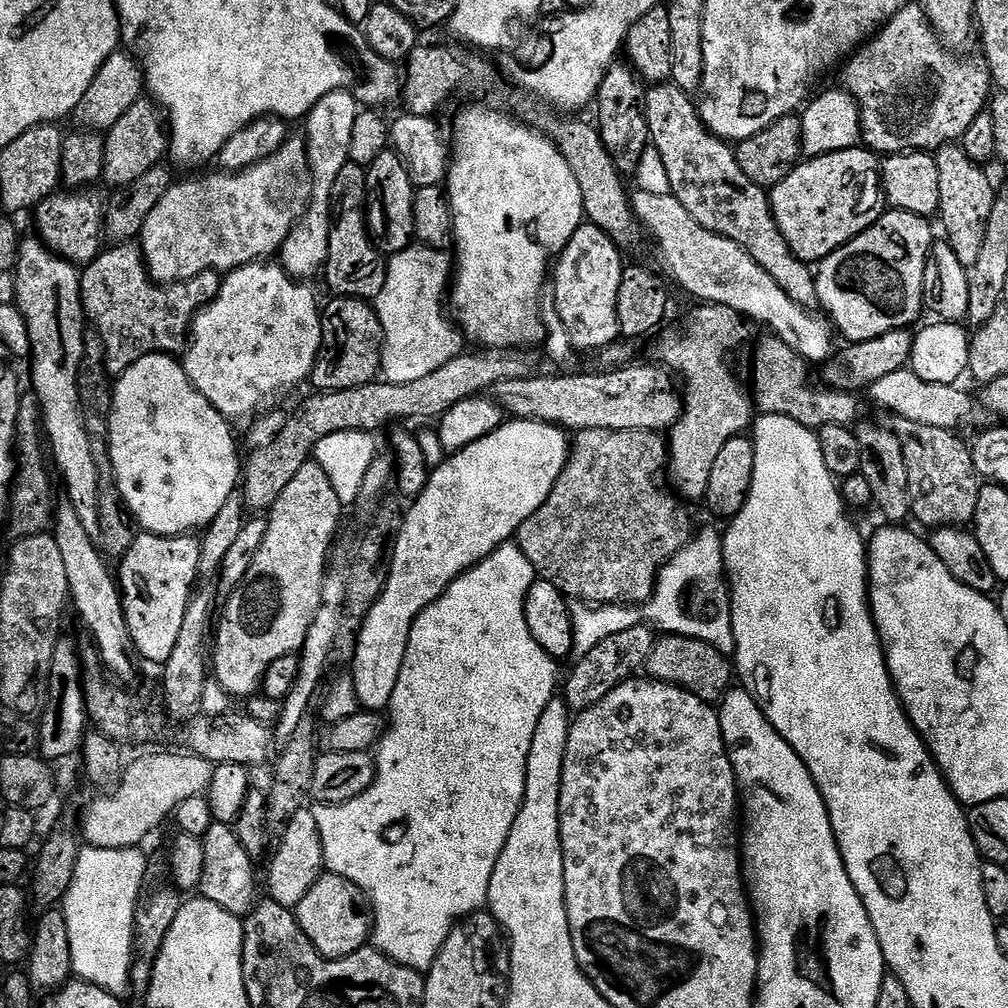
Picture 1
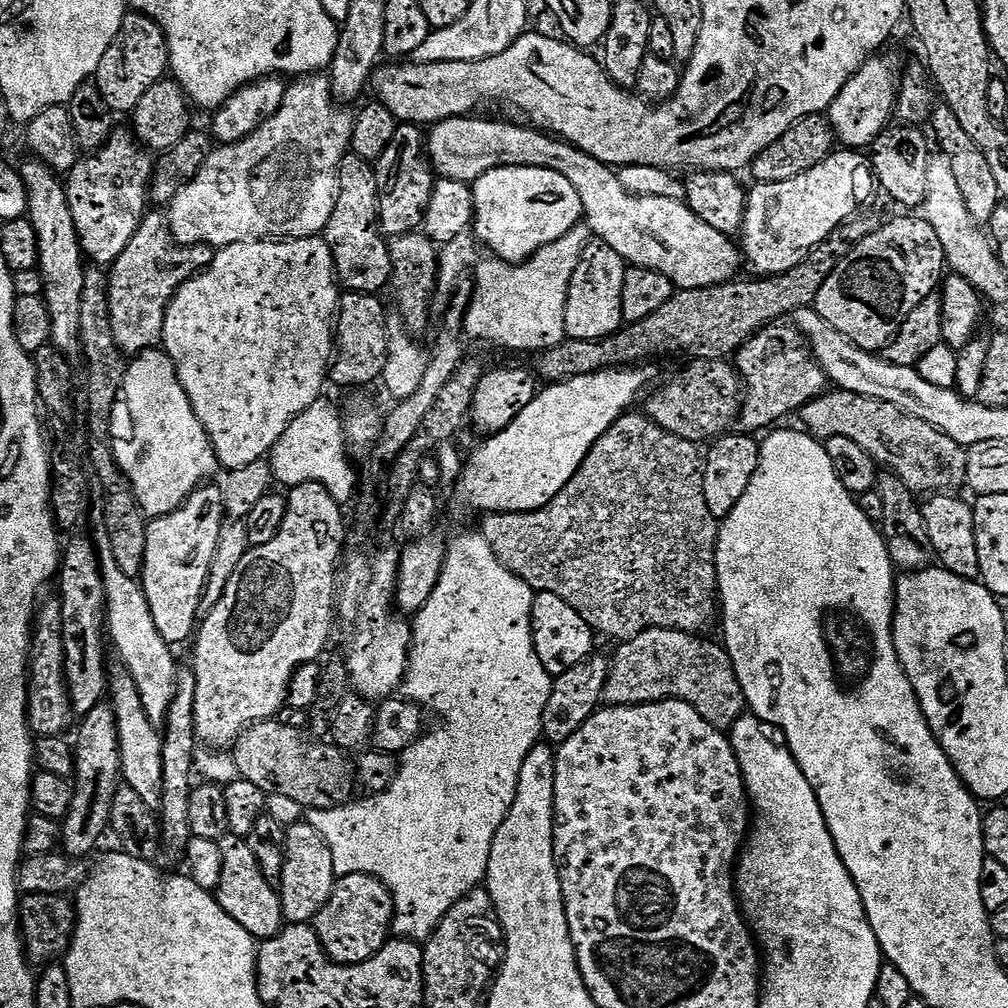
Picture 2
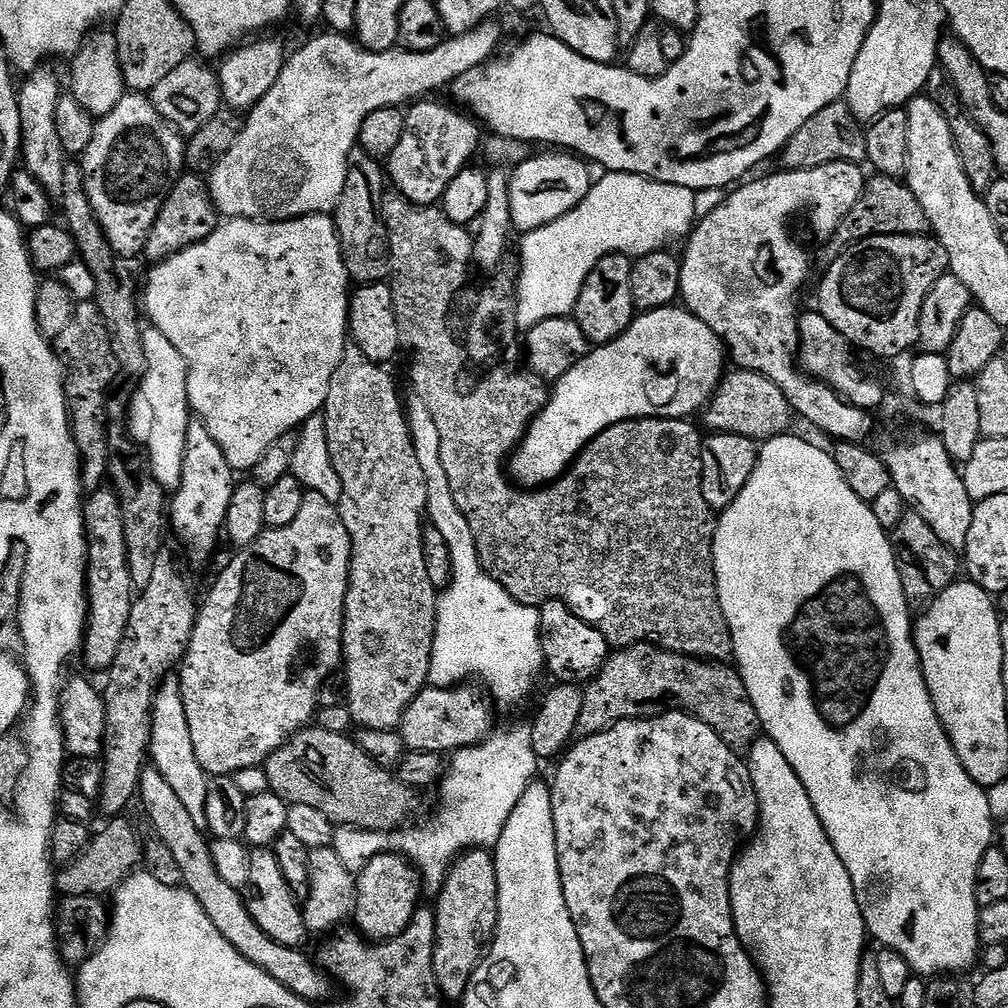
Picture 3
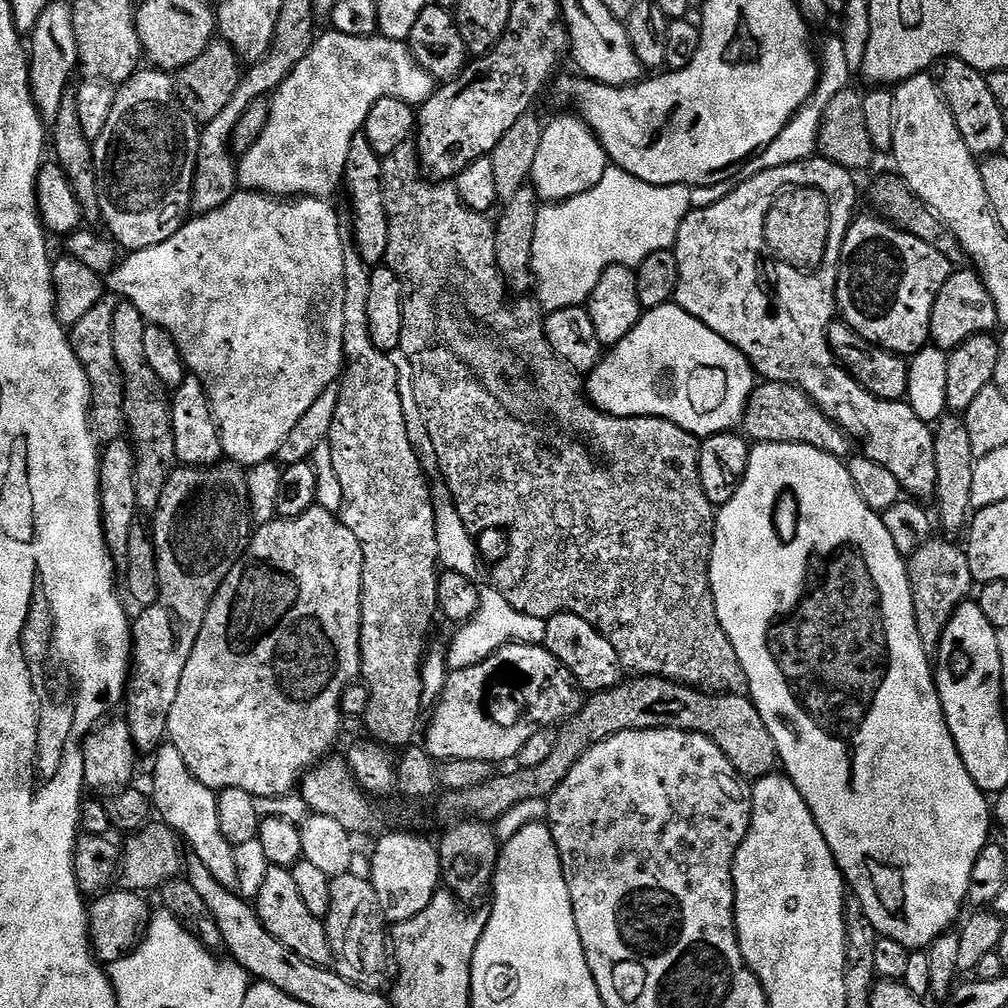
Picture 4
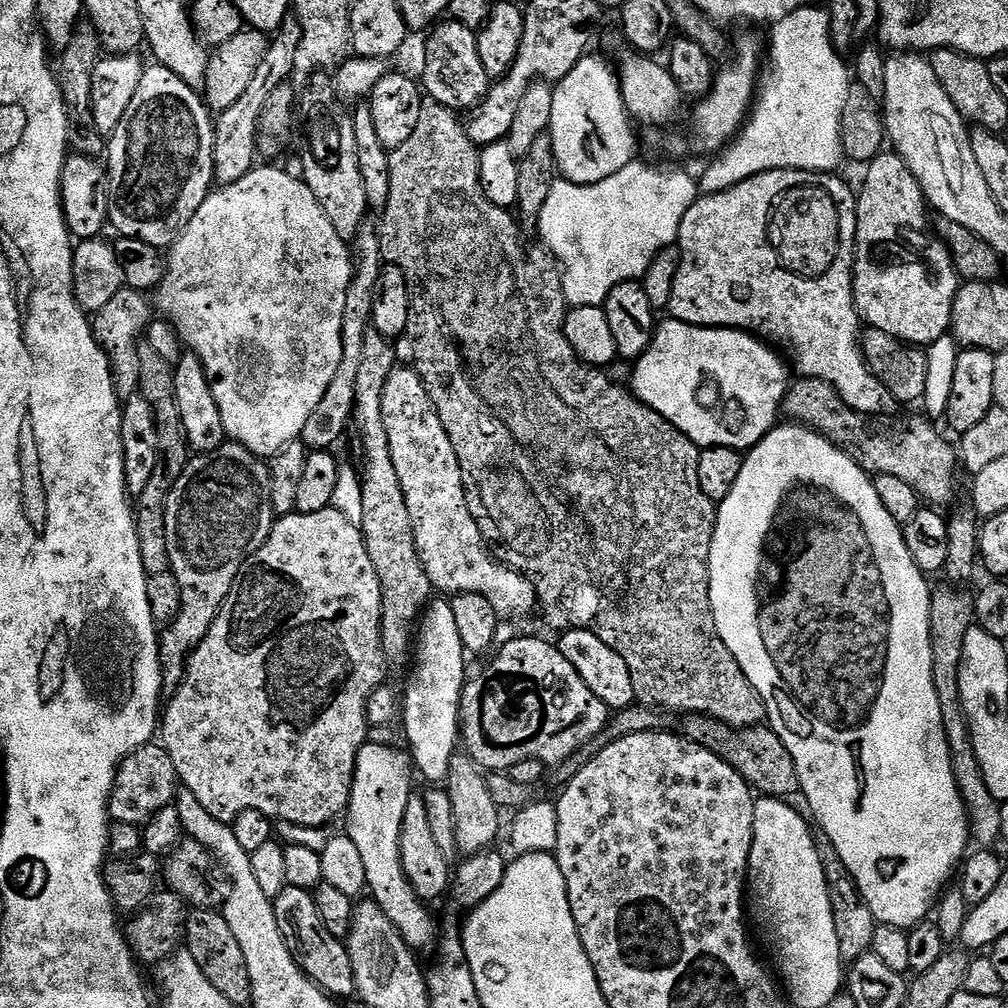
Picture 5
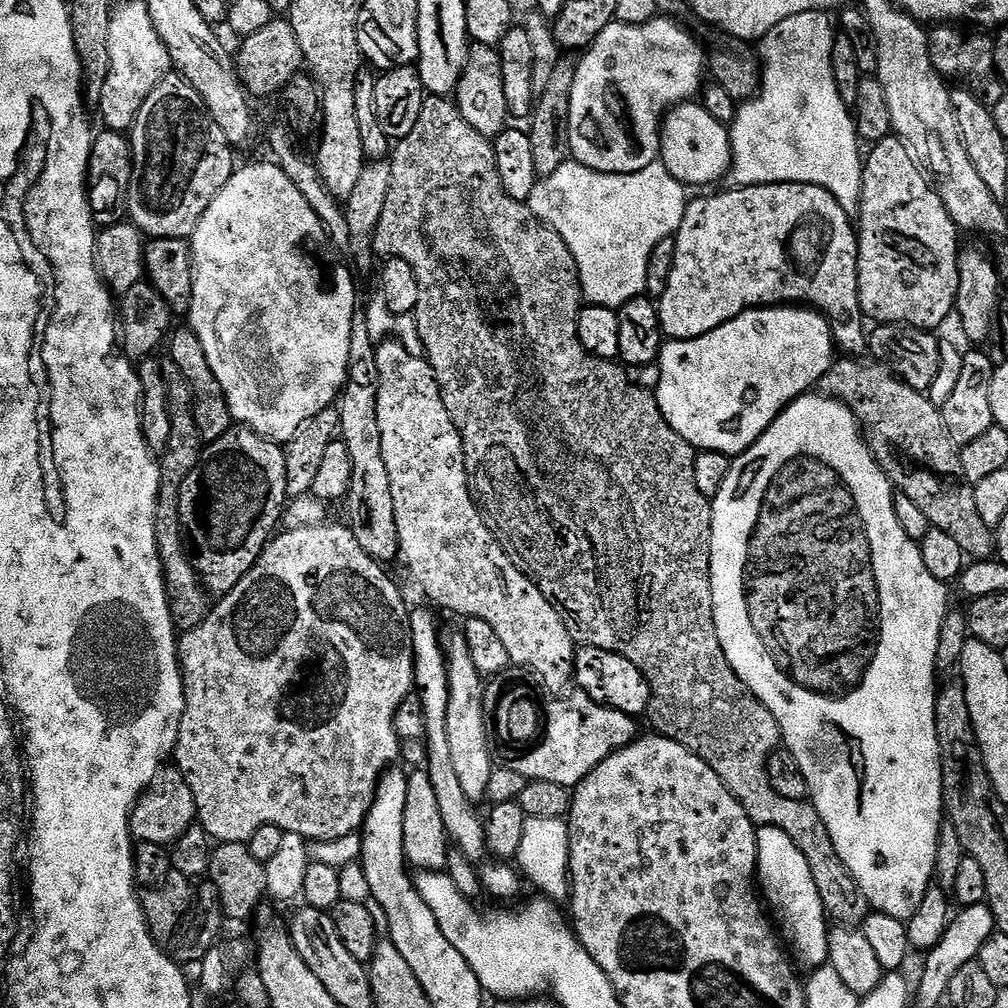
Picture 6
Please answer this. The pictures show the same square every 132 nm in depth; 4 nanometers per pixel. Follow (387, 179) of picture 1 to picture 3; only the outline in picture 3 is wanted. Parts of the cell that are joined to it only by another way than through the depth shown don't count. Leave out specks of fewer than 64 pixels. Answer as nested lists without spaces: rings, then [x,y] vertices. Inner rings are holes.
[[[436,98],[415,101],[405,111],[398,147],[386,161],[386,176],[396,187],[393,189],[411,204],[423,208],[439,205],[442,194],[446,194],[446,186],[450,186],[454,177],[473,163],[472,155],[475,152],[477,155],[482,148],[481,125],[459,107],[448,104],[439,104]]]

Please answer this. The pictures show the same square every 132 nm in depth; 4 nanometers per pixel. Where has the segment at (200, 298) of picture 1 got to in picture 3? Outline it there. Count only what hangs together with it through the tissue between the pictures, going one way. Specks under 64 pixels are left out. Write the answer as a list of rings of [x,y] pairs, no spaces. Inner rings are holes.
[[[185,174],[170,190],[144,247],[152,262],[159,262],[210,238],[218,223],[218,213],[208,192],[208,181],[200,174]]]

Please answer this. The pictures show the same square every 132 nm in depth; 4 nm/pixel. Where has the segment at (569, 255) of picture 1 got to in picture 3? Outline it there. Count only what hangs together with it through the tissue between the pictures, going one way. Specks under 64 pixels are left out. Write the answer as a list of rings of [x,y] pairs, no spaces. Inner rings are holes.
[[[611,252],[610,255],[598,262],[598,266],[594,266],[594,270],[588,275],[582,286],[582,294],[578,294],[574,319],[578,322],[578,326],[582,328],[582,334],[586,334],[586,338],[593,345],[599,346],[608,344],[611,340],[616,340],[630,327],[637,315],[638,309],[634,306],[634,294],[630,294],[632,265],[633,261],[629,257],[622,255],[620,252]]]

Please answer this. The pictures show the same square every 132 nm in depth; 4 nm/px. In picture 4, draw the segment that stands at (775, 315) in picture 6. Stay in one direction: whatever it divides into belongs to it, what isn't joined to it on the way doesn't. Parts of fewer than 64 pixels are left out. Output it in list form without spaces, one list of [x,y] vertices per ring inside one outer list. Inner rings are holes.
[[[673,302],[647,309],[638,326],[634,326],[622,342],[611,345],[601,355],[595,370],[587,373],[586,395],[592,405],[611,416],[657,416],[674,422],[674,426],[682,426],[682,430],[697,438],[707,438],[743,425],[748,399],[757,384],[752,364],[734,345]]]

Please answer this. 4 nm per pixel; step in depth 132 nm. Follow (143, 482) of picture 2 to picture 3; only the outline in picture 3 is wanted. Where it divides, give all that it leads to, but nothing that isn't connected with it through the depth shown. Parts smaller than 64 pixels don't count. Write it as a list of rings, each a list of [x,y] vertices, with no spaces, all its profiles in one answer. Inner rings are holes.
[[[151,326],[144,328],[142,346],[146,350],[146,370],[139,381],[144,404],[152,415],[152,425],[148,428],[148,448],[146,459],[154,478],[166,490],[179,488],[182,482],[182,458],[186,454],[186,430],[190,419],[188,407],[188,367],[186,358],[162,334],[162,330]]]

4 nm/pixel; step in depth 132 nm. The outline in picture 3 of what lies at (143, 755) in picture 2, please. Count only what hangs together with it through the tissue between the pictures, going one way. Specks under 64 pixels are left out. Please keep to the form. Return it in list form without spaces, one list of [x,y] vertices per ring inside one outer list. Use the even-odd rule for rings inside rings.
[[[151,766],[145,767],[140,779],[140,790],[138,793],[138,804],[144,807],[144,812],[148,815],[148,820],[152,823],[151,831],[170,849],[170,854],[178,861],[178,870],[182,870],[184,879],[183,887],[187,888],[194,898],[202,905],[202,910],[206,910],[210,922],[214,922],[215,928],[242,954],[242,958],[250,958],[254,966],[266,970],[270,978],[278,978],[286,990],[298,994],[298,998],[306,998],[313,1002],[324,1000],[331,994],[334,984],[326,975],[323,968],[315,959],[312,960],[300,948],[282,946],[282,942],[274,942],[250,918],[250,910],[246,910],[244,896],[241,889],[228,885],[218,875],[218,870],[214,867],[212,858],[212,845],[205,829],[199,828],[194,823],[194,818],[186,811],[183,802],[174,795],[174,789],[158,774],[158,770]]]

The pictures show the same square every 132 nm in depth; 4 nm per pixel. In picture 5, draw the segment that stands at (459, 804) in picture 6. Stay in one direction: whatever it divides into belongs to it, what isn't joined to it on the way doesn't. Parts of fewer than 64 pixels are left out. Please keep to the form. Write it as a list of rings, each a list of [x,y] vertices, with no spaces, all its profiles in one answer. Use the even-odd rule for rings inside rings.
[[[444,598],[429,599],[414,636],[412,677],[408,680],[408,689],[402,692],[402,725],[412,747],[412,756],[432,786],[439,785],[446,778],[450,762],[461,743],[460,696],[466,683],[464,659],[466,653],[451,603]]]

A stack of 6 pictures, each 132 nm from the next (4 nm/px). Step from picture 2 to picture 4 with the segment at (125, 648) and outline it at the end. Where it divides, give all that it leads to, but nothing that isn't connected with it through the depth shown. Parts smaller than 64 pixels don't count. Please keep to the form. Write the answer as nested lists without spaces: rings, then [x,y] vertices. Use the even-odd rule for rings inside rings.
[[[171,742],[161,744],[154,753],[154,759],[150,795],[159,819],[172,827],[187,847],[188,844],[192,847],[191,853],[206,865],[218,882],[222,882],[222,886],[235,889],[238,870],[234,862],[234,848],[230,842],[226,842],[226,838],[222,838],[222,825],[218,823],[217,793],[202,786],[202,782],[190,774],[190,766],[186,766],[182,754],[178,754]]]

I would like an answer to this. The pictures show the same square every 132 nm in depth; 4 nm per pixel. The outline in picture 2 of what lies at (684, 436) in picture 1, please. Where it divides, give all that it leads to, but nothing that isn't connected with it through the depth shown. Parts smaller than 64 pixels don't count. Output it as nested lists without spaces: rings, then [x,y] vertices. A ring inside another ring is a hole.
[[[777,322],[758,330],[734,354],[734,367],[740,373],[741,381],[746,385],[746,395],[743,397],[738,417],[739,427],[744,427],[741,429],[745,433],[756,434],[759,433],[759,428],[768,430],[779,425],[784,422],[779,422],[779,420],[786,419],[791,412],[792,415],[799,413],[800,409],[804,408],[809,401],[823,396],[829,387],[829,378],[816,361],[816,355],[812,352],[812,347],[808,345],[808,340],[795,326],[788,325],[787,328],[786,325],[787,323]]]

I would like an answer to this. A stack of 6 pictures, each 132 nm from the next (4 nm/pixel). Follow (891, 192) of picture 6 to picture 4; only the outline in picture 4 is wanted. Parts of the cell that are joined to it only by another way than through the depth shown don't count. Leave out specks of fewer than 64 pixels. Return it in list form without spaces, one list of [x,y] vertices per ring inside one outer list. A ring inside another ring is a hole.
[[[857,215],[848,228],[840,255],[840,273],[836,279],[836,306],[843,323],[866,338],[866,342],[911,358],[929,347],[932,338],[930,316],[934,314],[938,292],[942,286],[946,286],[946,278],[950,278],[954,264],[941,252],[934,250],[934,246],[922,242],[922,238],[914,238],[914,234],[895,228],[879,215],[871,215]]]

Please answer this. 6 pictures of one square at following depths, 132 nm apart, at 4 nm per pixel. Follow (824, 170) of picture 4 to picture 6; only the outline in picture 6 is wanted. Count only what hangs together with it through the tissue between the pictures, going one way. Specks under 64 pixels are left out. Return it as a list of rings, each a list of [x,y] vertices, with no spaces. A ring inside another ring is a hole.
[[[763,184],[727,191],[717,196],[704,196],[701,200],[693,199],[682,218],[682,226],[674,237],[674,266],[666,282],[666,290],[658,298],[661,333],[668,340],[698,338],[730,322],[735,316],[741,316],[750,308],[784,306],[791,302],[796,306],[811,306],[817,312],[823,312],[832,328],[832,339],[837,349],[852,358],[863,357],[868,347],[868,332],[864,328],[866,317],[858,298],[858,232],[854,224],[842,224],[854,220],[846,210],[842,210],[842,206],[838,206],[838,198],[834,198],[834,194],[822,186],[813,184]],[[806,218],[810,218],[812,224],[818,222],[816,226],[820,226],[820,232],[832,234],[832,246],[826,254],[830,260],[824,264],[828,272],[820,272],[820,278],[808,286],[790,286],[786,270],[780,264],[782,242],[796,220],[808,222]]]

